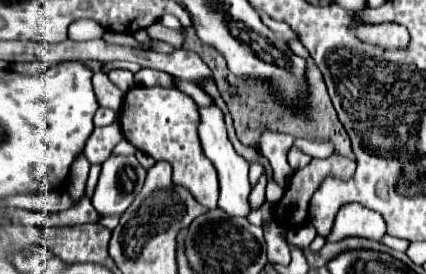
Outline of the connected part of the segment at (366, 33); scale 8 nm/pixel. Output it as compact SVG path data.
M374 24L370 28L364 26L354 26L354 32L358 34L358 38L362 38L364 42L376 42L380 46L386 48L398 48L398 46L406 46L408 42L408 30L396 24Z

